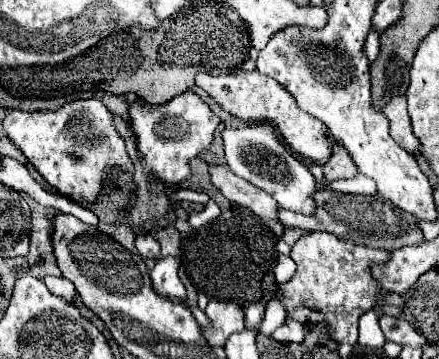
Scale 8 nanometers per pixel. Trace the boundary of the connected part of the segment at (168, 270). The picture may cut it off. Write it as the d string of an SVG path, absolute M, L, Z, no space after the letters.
M161 257L157 259L155 267L151 269L151 283L153 283L153 289L159 293L159 295L165 295L165 297L171 297L171 299L185 299L185 287L183 285L175 285L179 283L179 277L177 277L177 271L181 267L181 261L179 257Z

